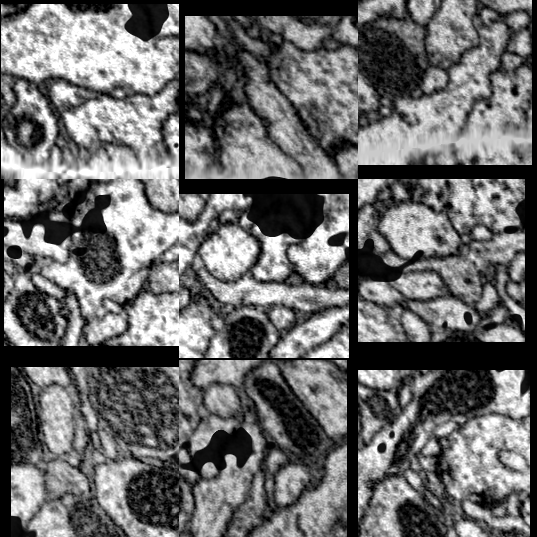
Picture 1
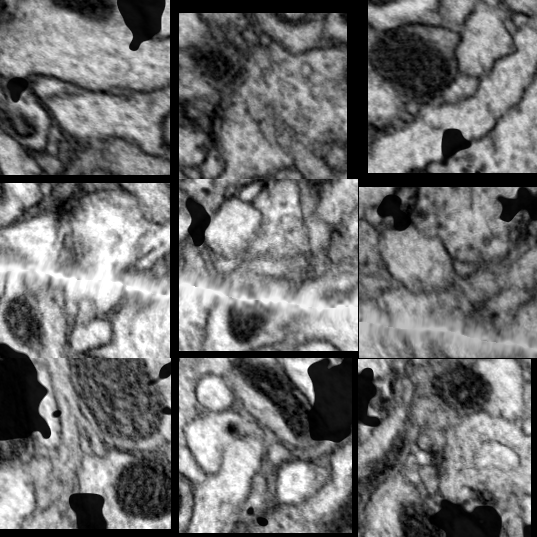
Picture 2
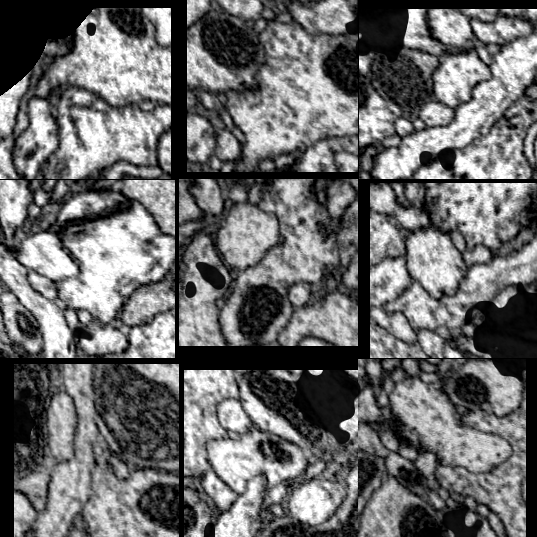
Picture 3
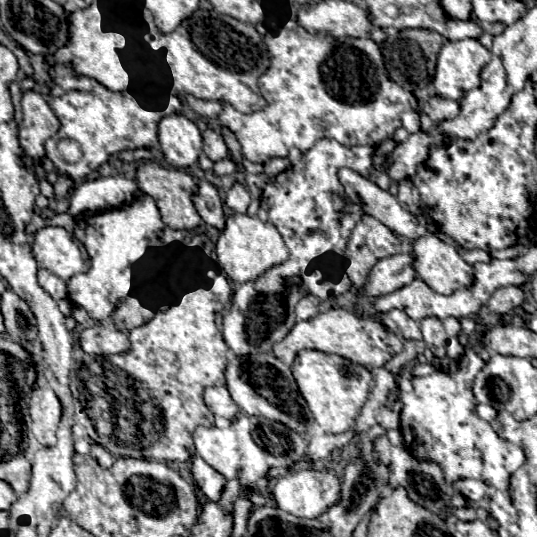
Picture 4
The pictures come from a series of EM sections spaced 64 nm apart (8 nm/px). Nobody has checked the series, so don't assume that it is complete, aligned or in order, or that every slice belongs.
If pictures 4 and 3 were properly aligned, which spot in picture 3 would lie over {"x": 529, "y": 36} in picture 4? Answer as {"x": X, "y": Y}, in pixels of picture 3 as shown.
{"x": 527, "y": 56}

